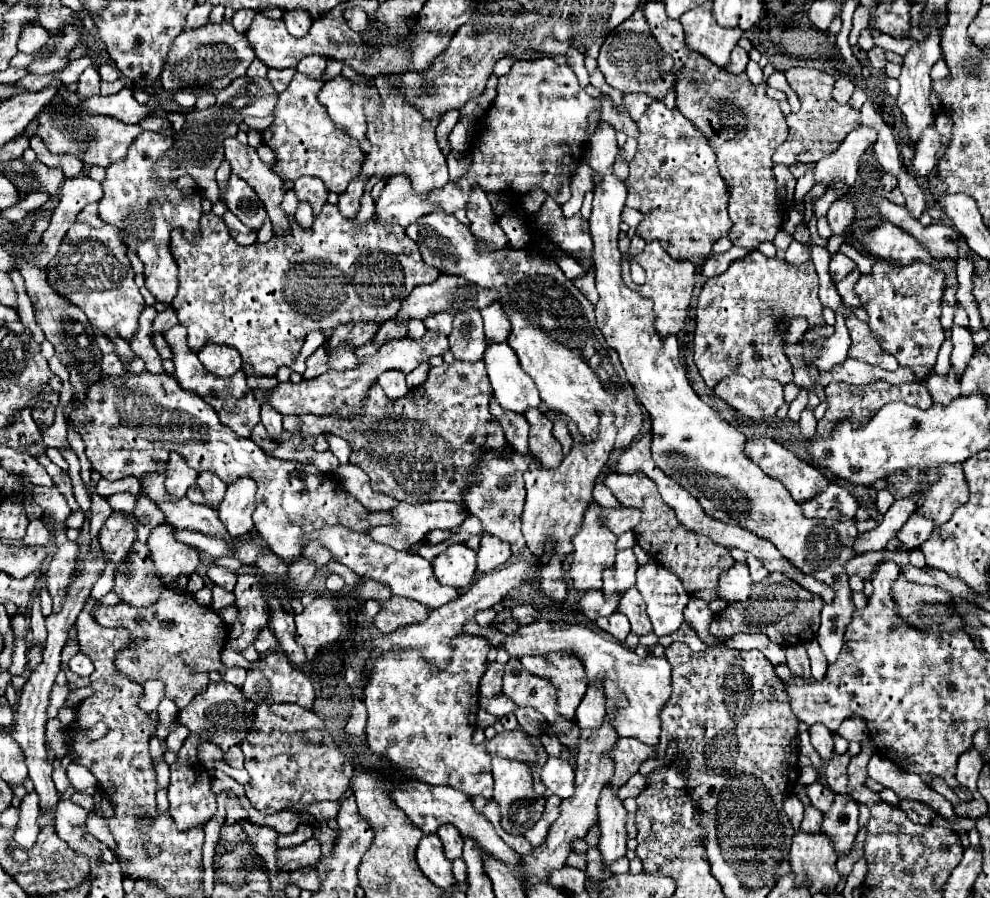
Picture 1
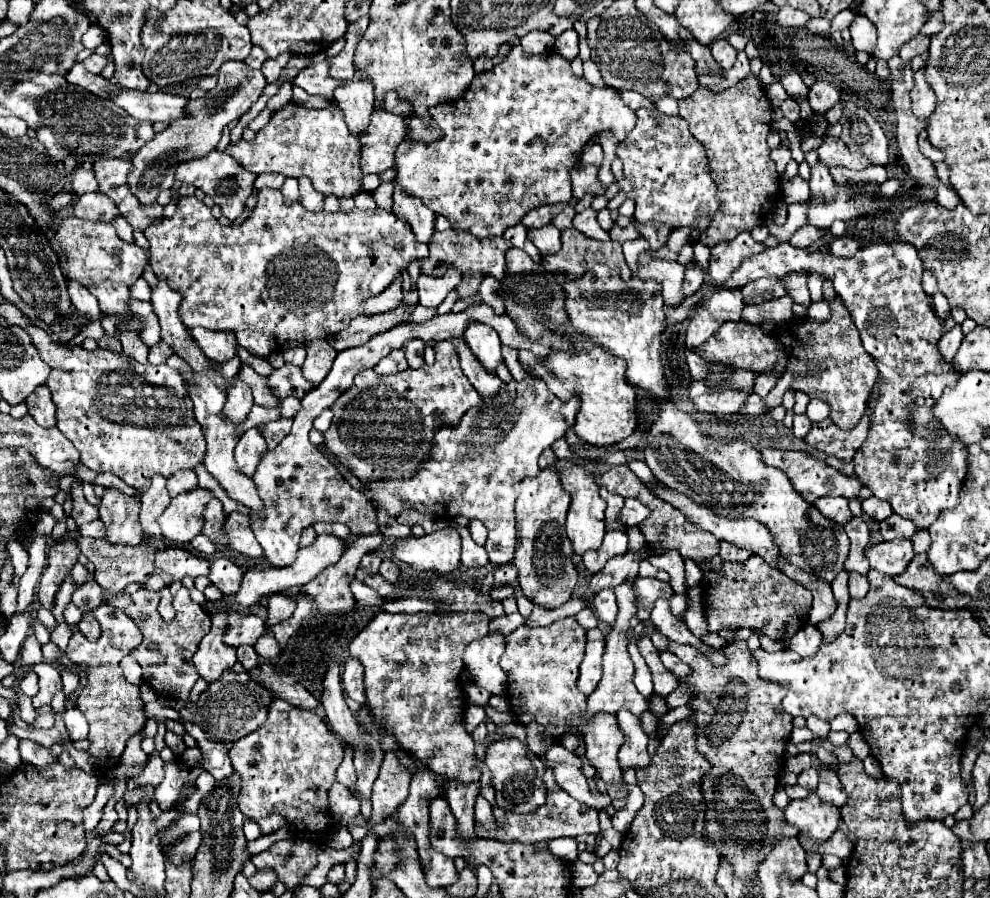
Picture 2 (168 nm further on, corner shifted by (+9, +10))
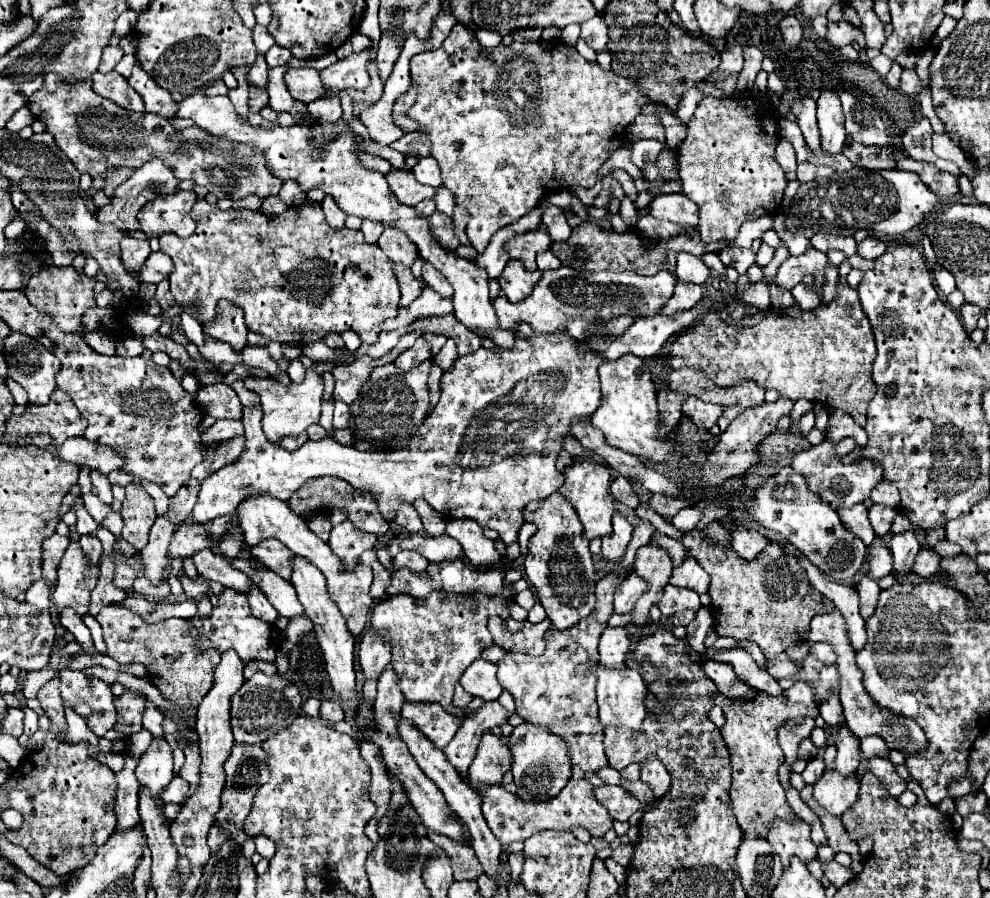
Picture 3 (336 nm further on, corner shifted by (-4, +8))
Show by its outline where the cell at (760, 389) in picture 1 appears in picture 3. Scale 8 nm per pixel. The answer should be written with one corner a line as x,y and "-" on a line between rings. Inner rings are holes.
687,397
683,401
683,407
681,407
683,417
691,419
699,429
713,427
717,423
717,419
721,417
721,411
723,411
721,405
705,403
705,401
697,399
697,397

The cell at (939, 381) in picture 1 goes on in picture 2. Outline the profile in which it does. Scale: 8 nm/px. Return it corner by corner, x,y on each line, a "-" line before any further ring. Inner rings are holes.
956,323
956,325
954,325
948,333
944,333
942,339
938,341
938,351
940,351
940,355
942,355
942,359
944,359
946,363
952,363
958,347
960,347
960,343
962,343
962,337
964,337
964,333
962,333
960,325

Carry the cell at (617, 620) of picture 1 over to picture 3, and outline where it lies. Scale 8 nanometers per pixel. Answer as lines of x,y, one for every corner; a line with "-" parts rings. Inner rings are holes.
631,573
615,591
615,613
629,613
633,611
639,595
647,591
647,581
639,579
639,575

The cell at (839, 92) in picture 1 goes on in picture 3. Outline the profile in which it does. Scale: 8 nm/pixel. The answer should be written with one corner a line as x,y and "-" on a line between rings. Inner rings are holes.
823,91
817,99
817,123
823,149
831,155
841,153
843,143
847,139
847,131
843,127
841,101
835,91

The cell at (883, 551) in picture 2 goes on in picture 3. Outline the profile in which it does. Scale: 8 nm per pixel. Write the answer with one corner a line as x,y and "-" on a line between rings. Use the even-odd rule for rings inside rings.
921,549
915,561
915,575
923,579
931,579
931,575
943,575
943,569
939,567
939,559
941,559
939,553

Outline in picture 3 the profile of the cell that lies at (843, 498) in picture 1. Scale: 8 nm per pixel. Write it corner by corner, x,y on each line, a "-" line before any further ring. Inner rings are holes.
859,503
859,505
853,505
849,509
841,509
839,511
839,517
841,517
843,525
853,535
857,535
865,545
869,545
873,541
875,533
873,533
873,527
871,527
869,519
867,519
867,507
865,505

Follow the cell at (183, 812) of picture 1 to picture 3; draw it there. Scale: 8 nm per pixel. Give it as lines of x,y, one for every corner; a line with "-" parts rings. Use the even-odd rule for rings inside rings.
173,777
171,783
163,789
163,795
159,795
159,799
163,799
163,803
183,803
185,795
189,791
187,781
183,781
181,777

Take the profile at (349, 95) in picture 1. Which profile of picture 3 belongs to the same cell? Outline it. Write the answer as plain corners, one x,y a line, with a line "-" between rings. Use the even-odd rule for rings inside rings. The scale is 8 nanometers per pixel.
287,69
285,85
293,95
293,99
301,103
311,103
321,95
325,95
319,71
315,69

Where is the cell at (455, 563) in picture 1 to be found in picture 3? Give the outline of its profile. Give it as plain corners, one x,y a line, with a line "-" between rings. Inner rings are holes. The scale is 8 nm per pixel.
399,533
393,539
389,539
387,551
391,557
395,557
403,549
421,553
429,563
439,563
445,559
459,559
463,553
457,539
451,539
447,535
431,537
427,533

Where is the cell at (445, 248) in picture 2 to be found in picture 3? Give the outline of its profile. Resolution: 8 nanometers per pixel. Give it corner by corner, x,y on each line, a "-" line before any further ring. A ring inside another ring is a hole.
541,223
535,231
529,231
525,235
515,237
511,243
507,243
507,251
511,253
511,259
519,259
525,263
527,271
535,271
535,255
541,251
547,251
551,247
551,237
549,231
545,227
545,223

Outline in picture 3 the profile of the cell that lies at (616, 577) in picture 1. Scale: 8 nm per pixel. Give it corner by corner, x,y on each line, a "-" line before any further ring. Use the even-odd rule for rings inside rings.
615,511
613,533
607,539
603,539
603,557
607,561
619,561
625,555
625,549
631,541
631,531
631,523
619,511

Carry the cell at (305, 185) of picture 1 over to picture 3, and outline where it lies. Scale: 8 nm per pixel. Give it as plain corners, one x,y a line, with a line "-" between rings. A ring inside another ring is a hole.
327,195
321,203
323,211
325,211
325,217
327,217
327,223
331,229
343,229
345,227
345,219
347,219
347,213
339,211
335,199
331,199
331,195

